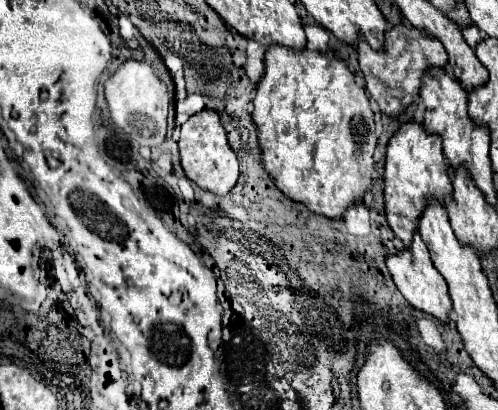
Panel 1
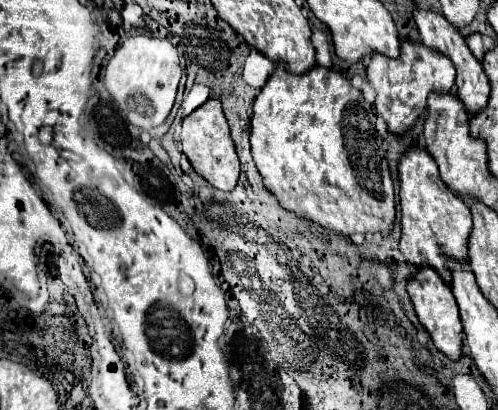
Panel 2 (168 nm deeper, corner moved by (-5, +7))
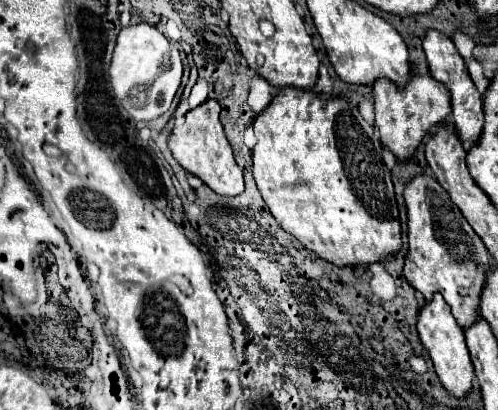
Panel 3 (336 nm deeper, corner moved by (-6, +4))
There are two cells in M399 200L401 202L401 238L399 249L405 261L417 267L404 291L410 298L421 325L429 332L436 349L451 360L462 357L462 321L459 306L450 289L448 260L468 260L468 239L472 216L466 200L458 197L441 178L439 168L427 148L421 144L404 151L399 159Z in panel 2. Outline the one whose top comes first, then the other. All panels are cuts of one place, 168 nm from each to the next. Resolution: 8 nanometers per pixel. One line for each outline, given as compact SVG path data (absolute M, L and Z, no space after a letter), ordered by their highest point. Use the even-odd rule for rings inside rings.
M421 144L404 151L399 159L399 200L401 202L401 238L399 249L405 261L417 268L429 264L446 283L451 284L448 260L468 260L468 239L472 231L472 216L466 200L458 197L441 178L439 168L427 148Z
M429 264L420 265L406 283L405 295L410 298L416 312L416 317L421 325L429 332L436 349L451 360L459 360L462 357L462 321L460 319L459 306L450 289L436 269Z

